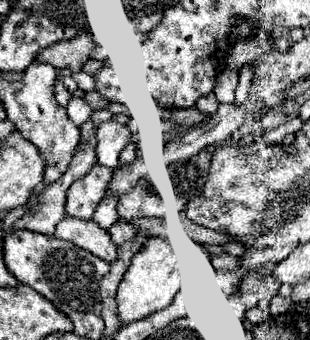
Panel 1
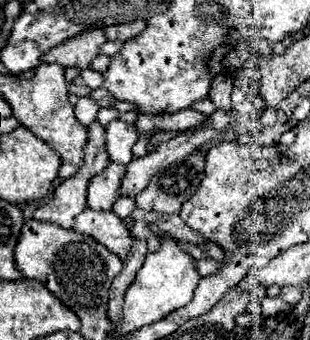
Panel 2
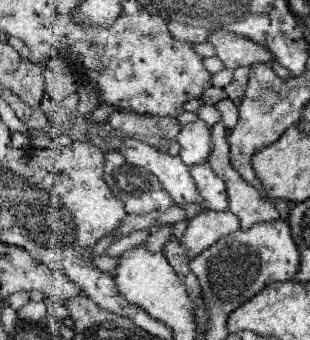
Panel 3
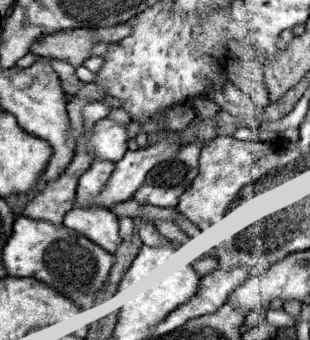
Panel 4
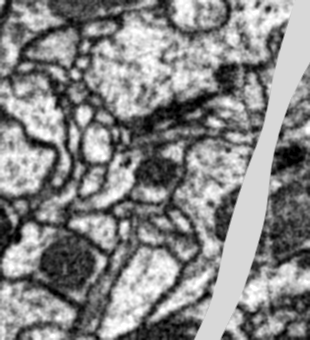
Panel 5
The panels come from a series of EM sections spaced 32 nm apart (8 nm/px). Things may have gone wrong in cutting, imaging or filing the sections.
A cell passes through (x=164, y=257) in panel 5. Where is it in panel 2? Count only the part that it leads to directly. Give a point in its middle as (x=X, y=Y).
(x=168, y=280)

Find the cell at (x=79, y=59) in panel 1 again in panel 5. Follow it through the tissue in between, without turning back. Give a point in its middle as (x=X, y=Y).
(x=61, y=47)

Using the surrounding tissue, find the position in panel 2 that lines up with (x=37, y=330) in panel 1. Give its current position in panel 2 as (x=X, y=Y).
(x=41, y=326)

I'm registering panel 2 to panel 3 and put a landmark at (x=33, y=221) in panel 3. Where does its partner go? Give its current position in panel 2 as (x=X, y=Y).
(x=278, y=222)

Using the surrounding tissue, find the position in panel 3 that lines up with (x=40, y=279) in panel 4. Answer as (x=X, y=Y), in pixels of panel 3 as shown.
(x=264, y=283)

